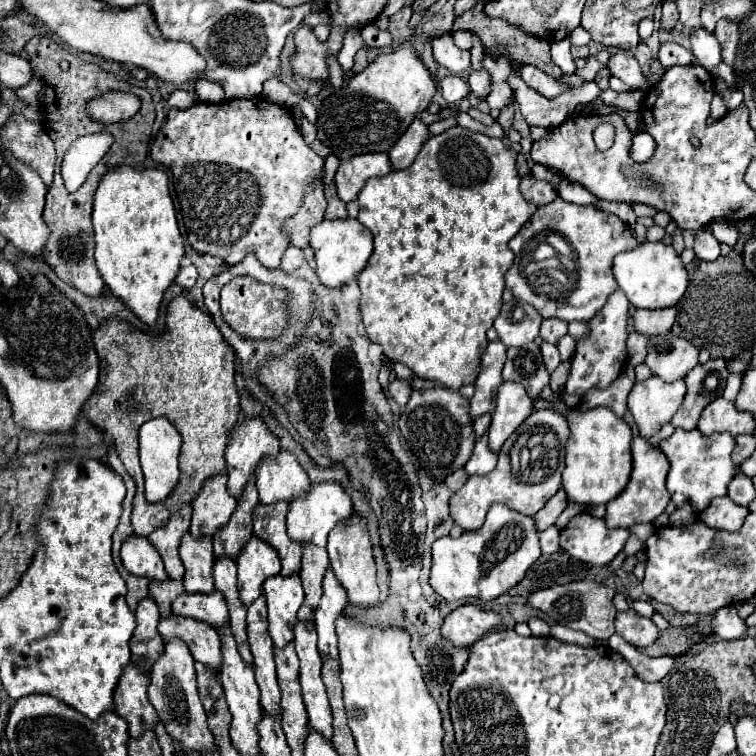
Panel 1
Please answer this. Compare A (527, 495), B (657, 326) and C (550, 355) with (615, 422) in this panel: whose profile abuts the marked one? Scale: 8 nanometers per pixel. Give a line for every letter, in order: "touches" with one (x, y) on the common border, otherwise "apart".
A: touches (564, 448)
B: apart
C: apart

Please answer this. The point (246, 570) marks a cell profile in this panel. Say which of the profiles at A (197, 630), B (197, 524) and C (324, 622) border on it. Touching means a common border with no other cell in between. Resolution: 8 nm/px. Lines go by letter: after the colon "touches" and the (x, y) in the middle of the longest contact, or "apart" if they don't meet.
A: apart
B: apart
C: apart

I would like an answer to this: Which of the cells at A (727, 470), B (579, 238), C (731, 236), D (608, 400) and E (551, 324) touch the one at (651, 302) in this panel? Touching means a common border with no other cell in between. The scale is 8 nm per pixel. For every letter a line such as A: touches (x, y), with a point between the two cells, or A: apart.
A: apart
B: touches (613, 261)
C: apart
D: apart
E: apart

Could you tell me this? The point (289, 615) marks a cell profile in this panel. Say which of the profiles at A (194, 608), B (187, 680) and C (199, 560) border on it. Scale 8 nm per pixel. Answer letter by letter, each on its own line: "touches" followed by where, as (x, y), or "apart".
A: apart
B: apart
C: apart

